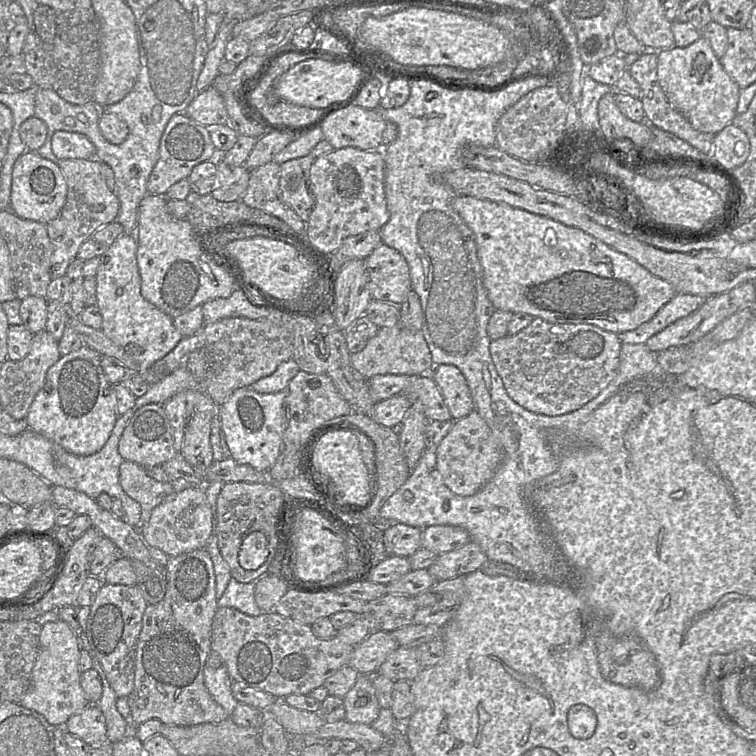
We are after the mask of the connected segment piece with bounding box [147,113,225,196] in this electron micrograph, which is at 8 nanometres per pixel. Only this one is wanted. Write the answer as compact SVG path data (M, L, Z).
M185 113L174 114L161 137L159 160L147 182L148 194L165 196L172 185L187 179L196 165L213 160L224 153L217 152L210 138L209 128L198 124Z

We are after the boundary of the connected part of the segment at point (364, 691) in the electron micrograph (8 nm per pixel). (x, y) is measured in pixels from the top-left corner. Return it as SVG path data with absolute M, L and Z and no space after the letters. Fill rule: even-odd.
M360 674L343 697L345 719L350 722L372 724L381 709L374 686L368 675Z

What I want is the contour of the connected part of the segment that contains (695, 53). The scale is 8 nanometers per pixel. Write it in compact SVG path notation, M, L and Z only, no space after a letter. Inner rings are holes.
M703 36L687 47L673 47L658 51L657 76L670 105L680 112L695 130L717 134L727 125L732 124L737 115L740 88L724 70L709 41Z

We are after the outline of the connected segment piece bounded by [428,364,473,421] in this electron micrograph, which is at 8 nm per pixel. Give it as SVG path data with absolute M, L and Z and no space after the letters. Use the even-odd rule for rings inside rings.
M435 365L428 373L435 381L453 421L473 410L473 401L465 377L454 365Z

